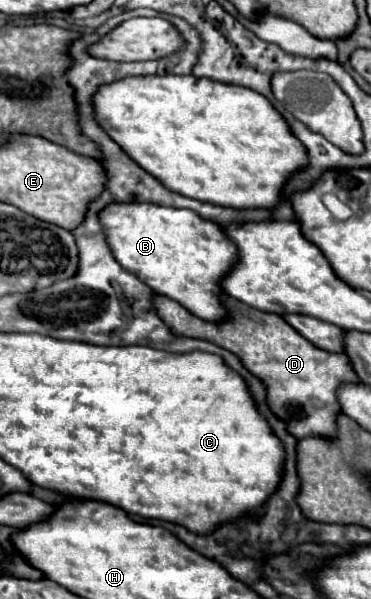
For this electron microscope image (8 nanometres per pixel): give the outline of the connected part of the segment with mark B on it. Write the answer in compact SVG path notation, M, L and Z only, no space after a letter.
M112 202L98 212L98 220L102 224L102 234L112 256L124 270L138 276L154 292L176 300L198 318L218 322L226 316L226 310L220 306L220 300L218 300L218 294L220 294L218 280L234 264L236 248L222 234L216 222L206 220L186 208L170 208L170 206L152 204L152 202Z

